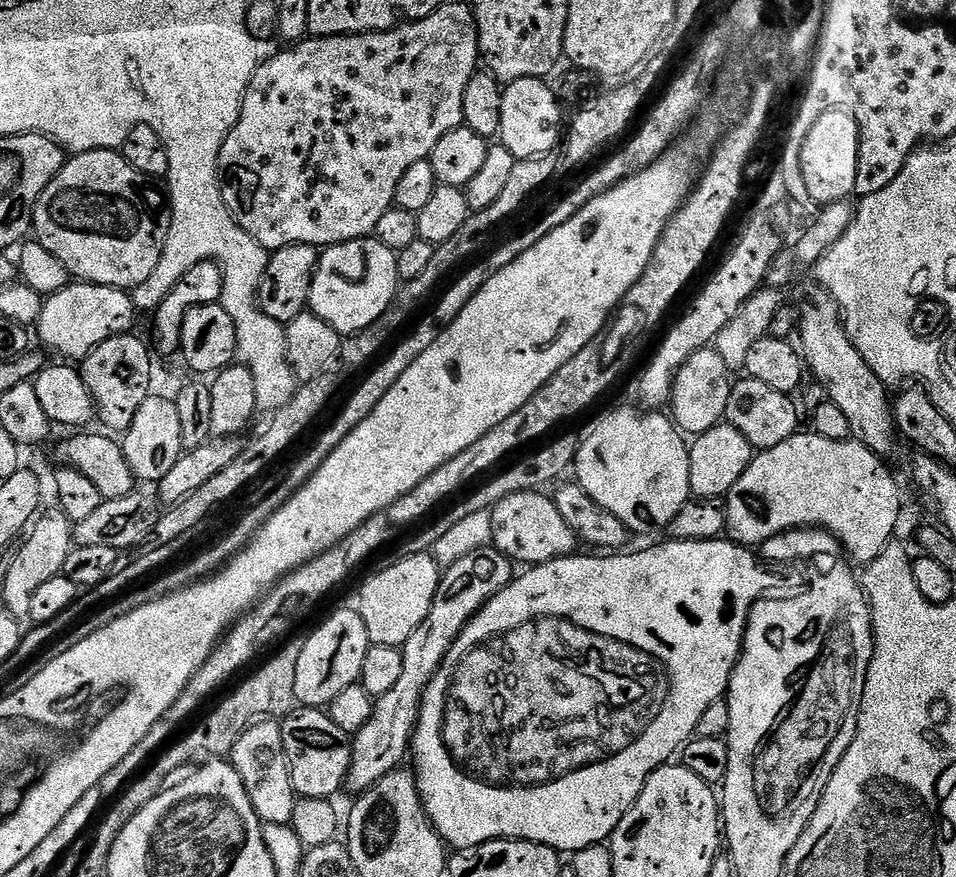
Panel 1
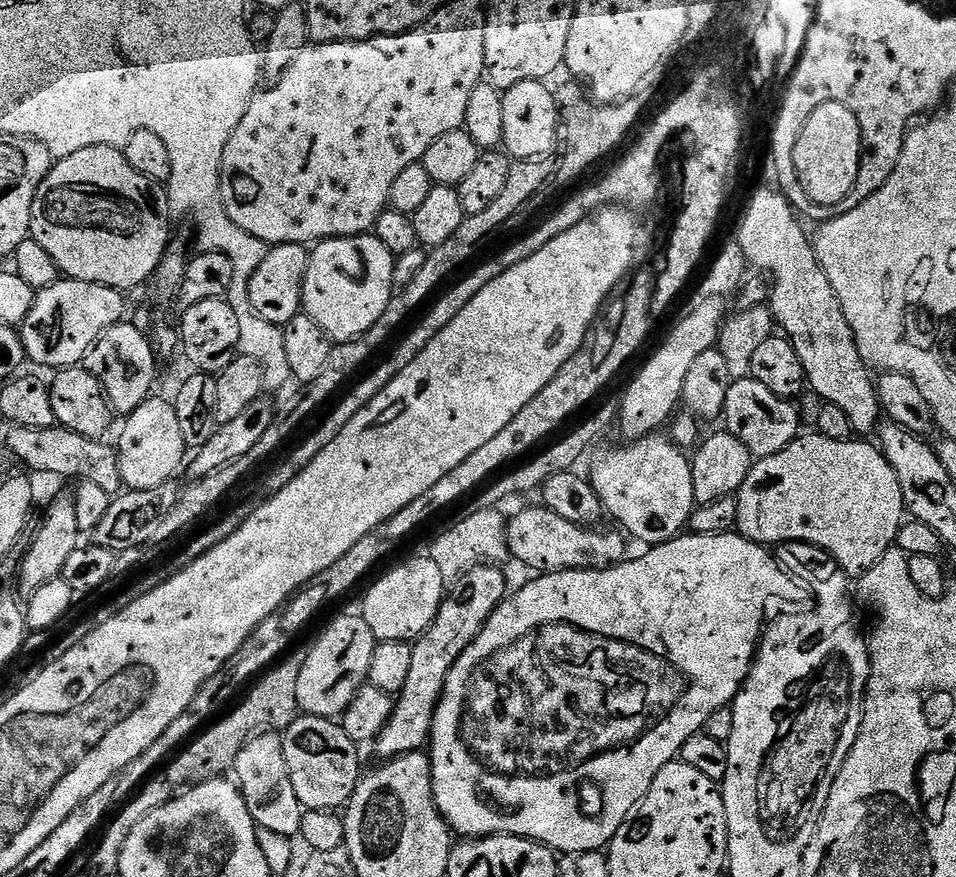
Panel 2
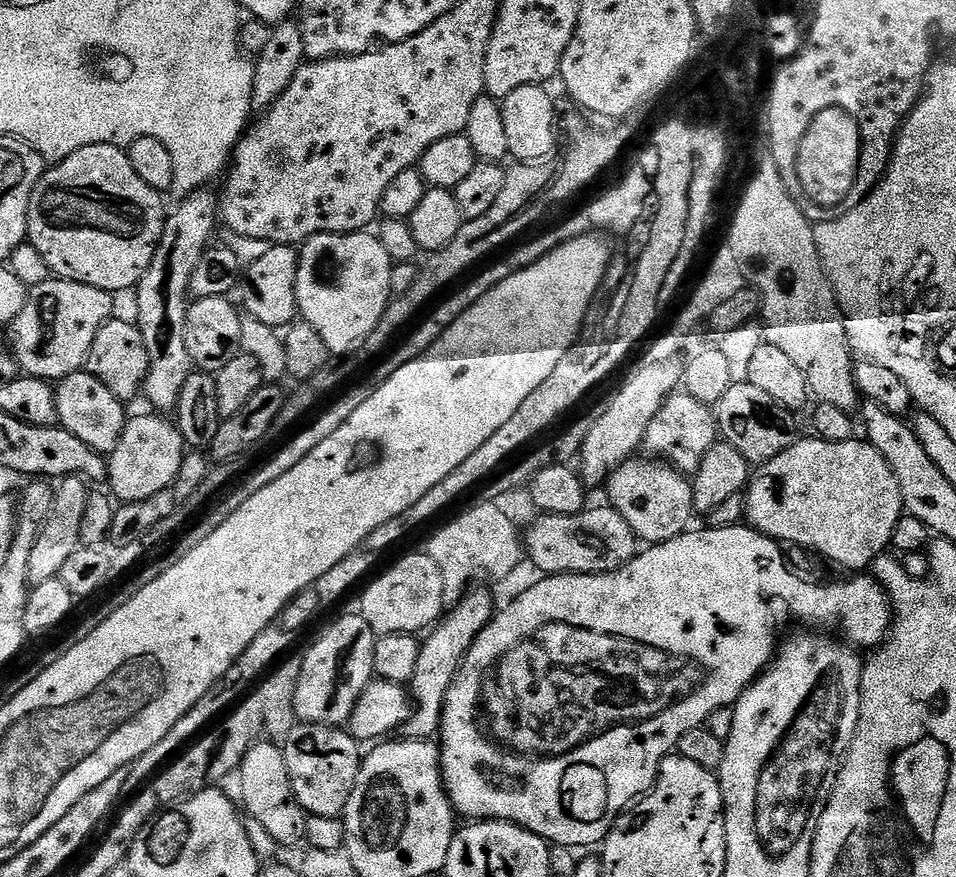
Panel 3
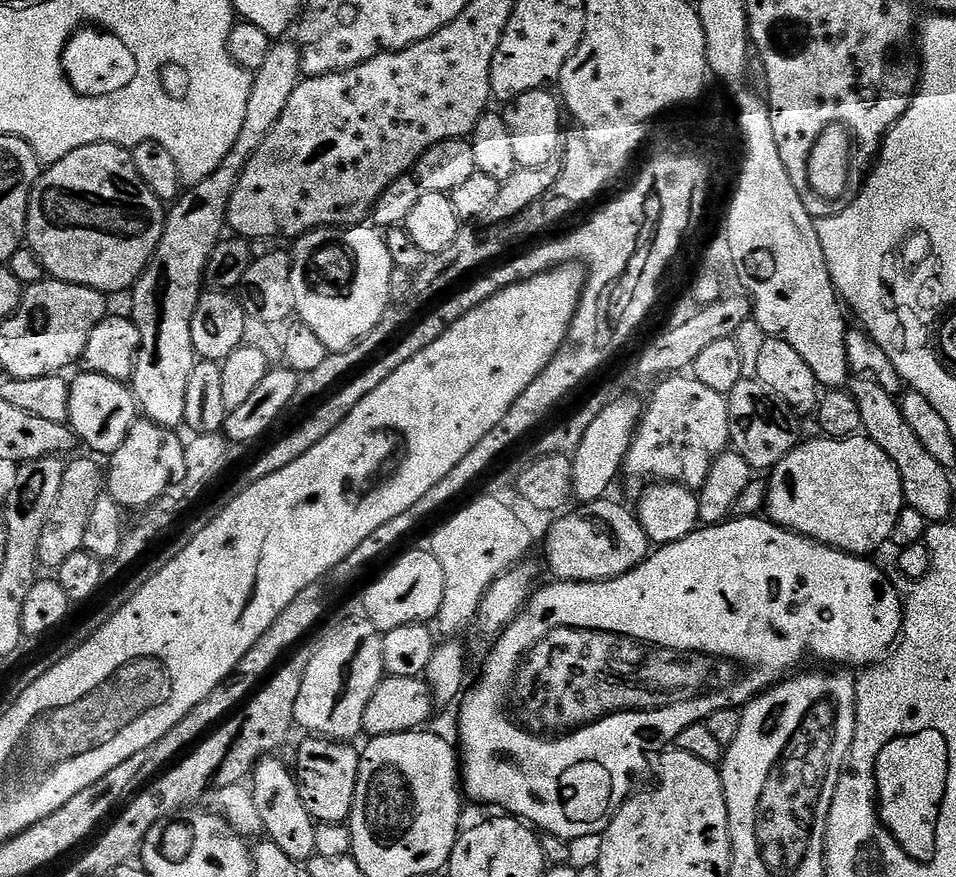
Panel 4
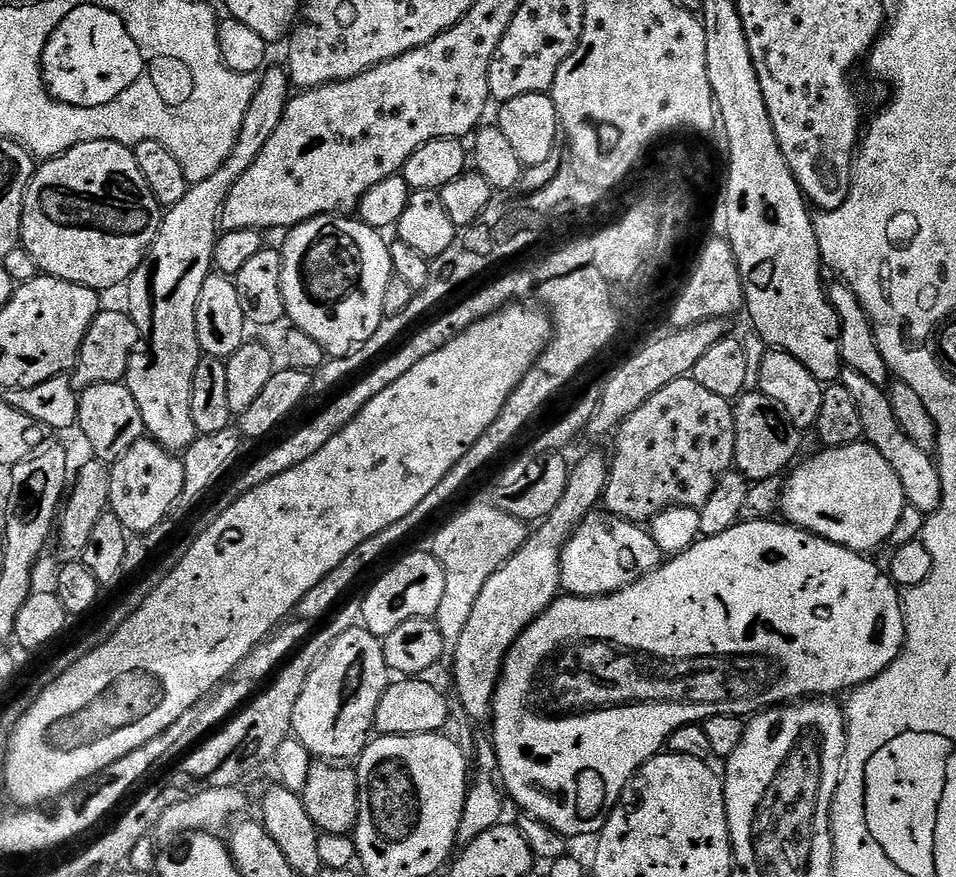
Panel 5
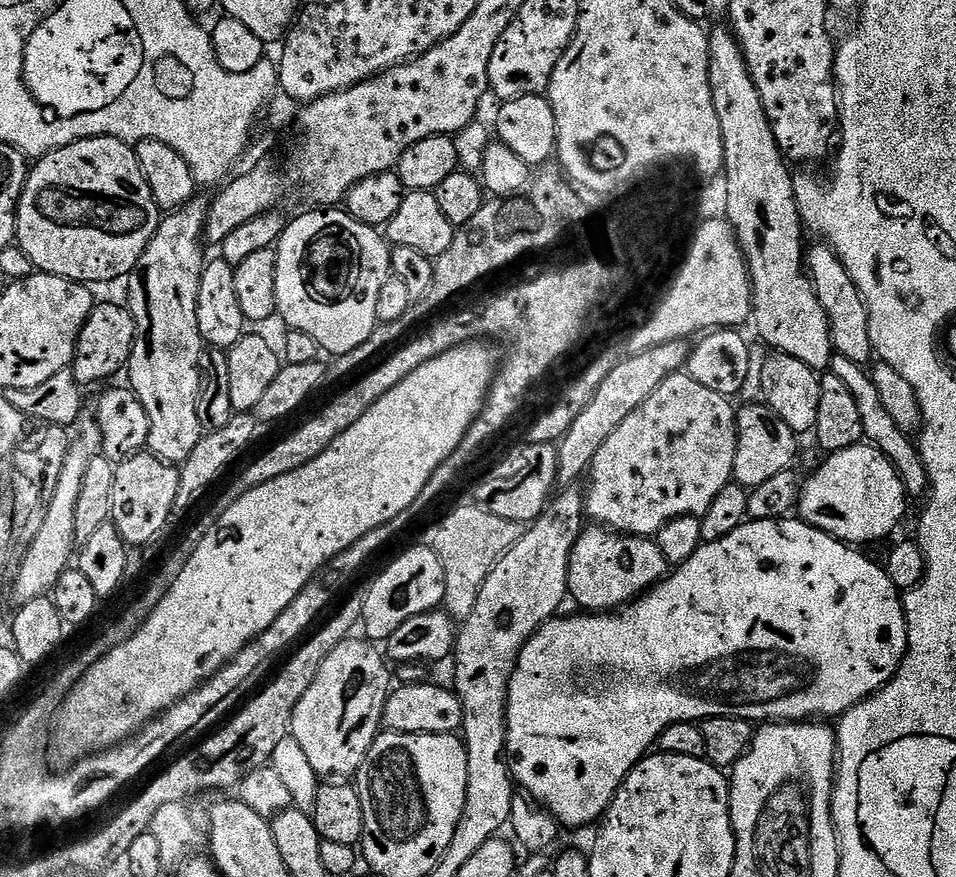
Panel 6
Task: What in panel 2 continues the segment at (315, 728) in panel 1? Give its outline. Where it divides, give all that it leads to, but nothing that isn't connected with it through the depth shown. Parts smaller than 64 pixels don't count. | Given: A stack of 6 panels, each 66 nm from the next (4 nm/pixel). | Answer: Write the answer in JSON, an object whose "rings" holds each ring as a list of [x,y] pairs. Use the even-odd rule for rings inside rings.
{"rings":[[[297,715],[288,728],[283,729],[286,770],[290,770],[290,782],[298,802],[309,812],[343,809],[354,790],[360,785],[361,749],[346,734],[335,719],[326,716]]]}

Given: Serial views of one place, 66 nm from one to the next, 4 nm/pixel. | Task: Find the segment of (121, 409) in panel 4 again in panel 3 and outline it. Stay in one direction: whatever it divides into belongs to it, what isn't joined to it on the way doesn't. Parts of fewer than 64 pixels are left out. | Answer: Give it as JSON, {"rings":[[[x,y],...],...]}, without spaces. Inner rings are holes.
{"rings":[[[81,370],[64,377],[55,385],[56,405],[60,411],[59,427],[65,428],[74,438],[82,438],[94,451],[111,454],[122,438],[126,423],[125,401],[118,399],[101,380],[94,378],[87,370]]]}

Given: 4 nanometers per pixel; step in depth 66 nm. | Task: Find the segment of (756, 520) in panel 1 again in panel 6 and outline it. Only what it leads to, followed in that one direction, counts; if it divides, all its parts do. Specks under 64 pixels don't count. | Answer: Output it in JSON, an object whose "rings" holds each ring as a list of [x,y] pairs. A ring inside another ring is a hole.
{"rings":[[[867,442],[831,453],[816,472],[803,481],[798,516],[845,544],[864,546],[884,540],[900,524],[910,503],[902,478],[884,452]]]}

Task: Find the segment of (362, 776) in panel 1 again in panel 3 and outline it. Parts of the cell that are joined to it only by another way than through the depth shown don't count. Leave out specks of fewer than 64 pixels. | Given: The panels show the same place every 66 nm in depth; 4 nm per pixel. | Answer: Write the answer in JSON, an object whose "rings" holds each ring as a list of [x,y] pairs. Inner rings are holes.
{"rings":[[[475,588],[464,593],[456,606],[443,617],[442,622],[431,629],[432,637],[421,643],[418,667],[414,670],[410,685],[410,699],[414,711],[406,725],[407,735],[413,740],[427,740],[439,733],[440,716],[444,713],[444,703],[450,686],[456,681],[456,675],[477,634],[494,619],[491,594],[484,588]]]}

